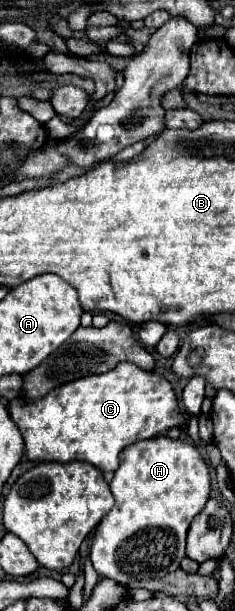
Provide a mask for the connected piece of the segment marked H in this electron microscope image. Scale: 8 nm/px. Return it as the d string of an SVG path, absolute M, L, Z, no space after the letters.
M165 436L137 442L125 450L121 466L115 470L111 480L111 492L115 506L101 520L95 530L89 558L93 568L103 578L111 578L119 584L131 582L135 578L163 578L179 568L179 562L185 558L185 536L191 520L205 508L211 492L211 474L199 450L183 440L171 440Z

